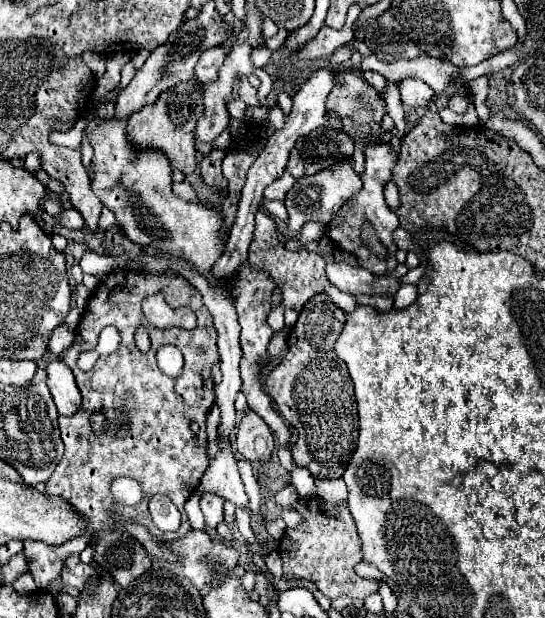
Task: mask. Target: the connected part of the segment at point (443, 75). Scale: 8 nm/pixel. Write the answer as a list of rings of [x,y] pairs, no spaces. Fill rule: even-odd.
[[[371,55],[371,57],[363,59],[361,69],[379,71],[383,77],[387,77],[391,81],[415,77],[415,79],[425,81],[429,87],[433,87],[435,93],[443,93],[445,89],[449,89],[451,75],[459,73],[459,69],[455,65],[449,65],[443,59],[429,57],[429,55],[419,55],[417,59],[401,59],[397,63],[383,63],[375,55]]]

